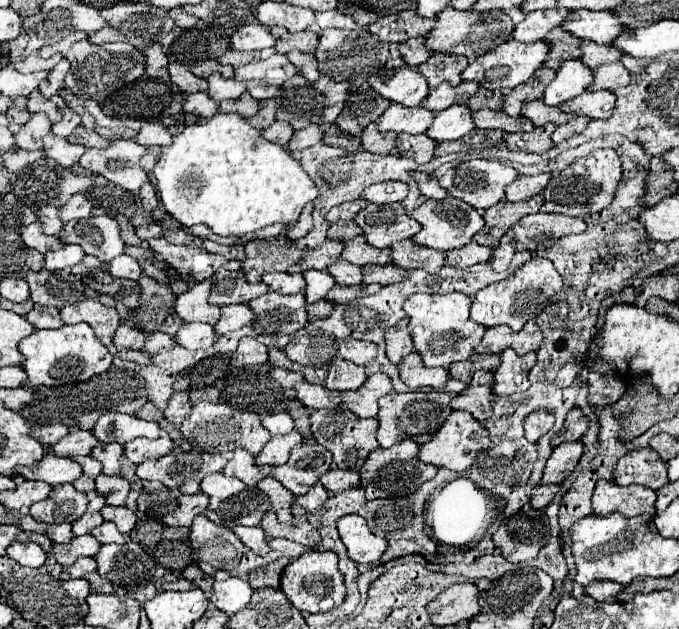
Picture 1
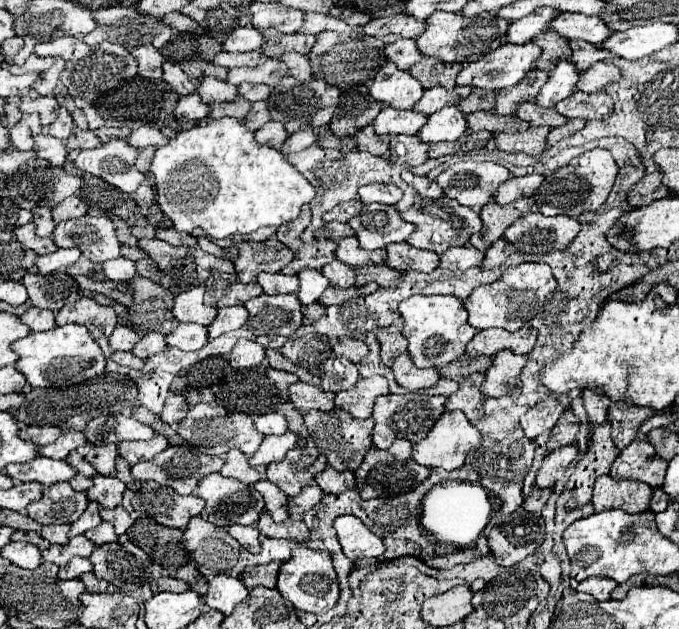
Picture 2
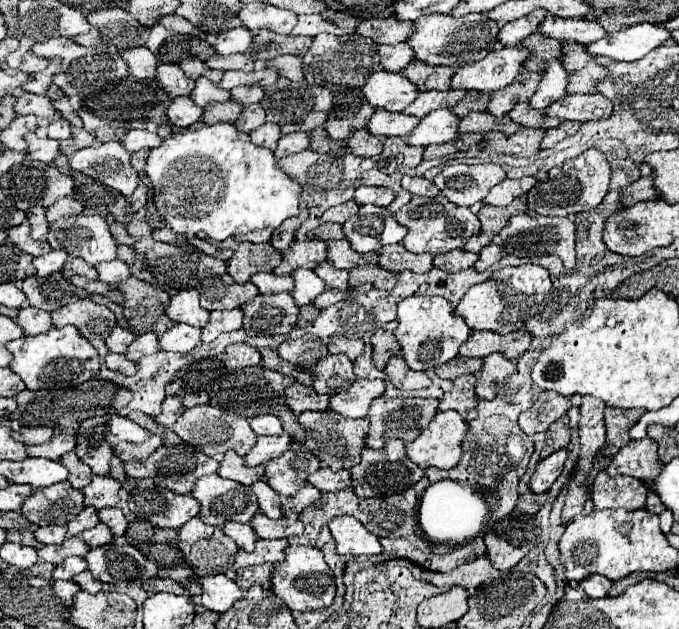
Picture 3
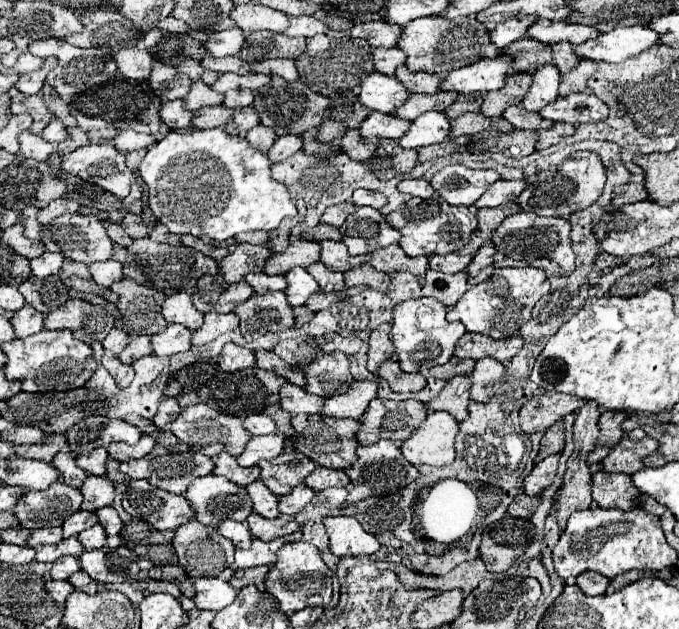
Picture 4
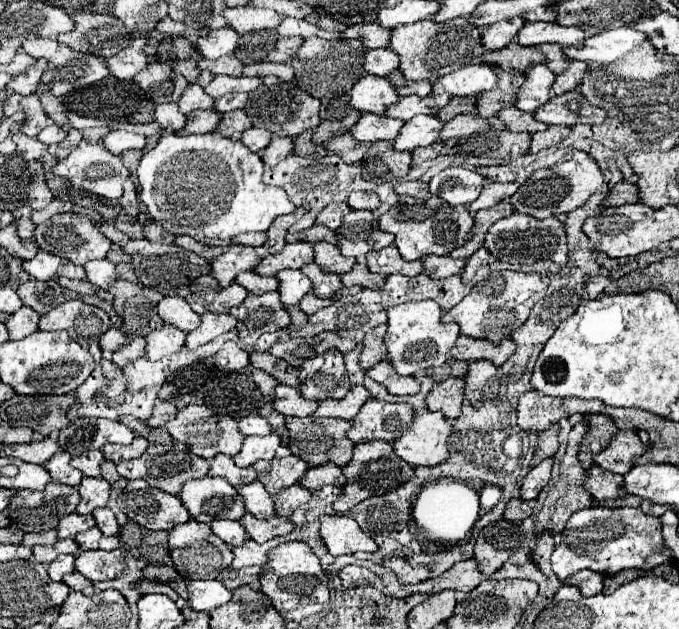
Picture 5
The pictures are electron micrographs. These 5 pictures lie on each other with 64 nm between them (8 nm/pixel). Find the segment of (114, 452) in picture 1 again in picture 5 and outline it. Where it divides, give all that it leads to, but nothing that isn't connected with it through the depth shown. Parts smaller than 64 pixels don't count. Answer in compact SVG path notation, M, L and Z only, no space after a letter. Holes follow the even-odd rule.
M100 450L86 452L82 456L72 458L72 466L82 470L86 476L100 476L100 464L104 462L104 454Z

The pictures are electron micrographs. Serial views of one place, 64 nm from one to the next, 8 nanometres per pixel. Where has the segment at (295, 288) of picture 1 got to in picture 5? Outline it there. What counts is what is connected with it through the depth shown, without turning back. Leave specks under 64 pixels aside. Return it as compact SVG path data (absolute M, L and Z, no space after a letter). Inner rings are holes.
M242 272L242 274L238 274L236 282L242 284L252 294L262 294L262 292L278 290L278 278L276 276L268 278L268 276L260 276L256 272Z

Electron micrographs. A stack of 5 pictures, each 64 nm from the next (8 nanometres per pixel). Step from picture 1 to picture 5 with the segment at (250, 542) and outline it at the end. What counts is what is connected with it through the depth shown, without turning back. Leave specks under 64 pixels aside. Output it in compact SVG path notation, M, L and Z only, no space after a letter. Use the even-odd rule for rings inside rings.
M216 520L212 522L212 532L224 542L230 542L230 546L244 546L248 540L246 530L242 530L242 524L236 520Z

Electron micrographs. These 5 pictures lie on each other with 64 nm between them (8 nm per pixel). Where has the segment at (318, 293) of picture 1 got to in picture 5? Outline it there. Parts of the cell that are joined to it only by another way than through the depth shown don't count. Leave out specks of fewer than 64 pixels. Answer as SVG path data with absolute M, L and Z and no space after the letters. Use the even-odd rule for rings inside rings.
M282 270L278 276L280 280L280 296L284 306L292 306L298 304L302 300L302 296L306 296L308 292L312 292L312 282L306 278L306 274L302 274L302 270Z

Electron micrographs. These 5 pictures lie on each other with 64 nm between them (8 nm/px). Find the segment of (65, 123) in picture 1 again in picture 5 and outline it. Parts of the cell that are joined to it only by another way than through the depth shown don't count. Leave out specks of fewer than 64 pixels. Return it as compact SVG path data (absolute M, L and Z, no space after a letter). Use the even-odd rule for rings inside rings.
M50 124L50 126L46 126L40 134L38 134L38 140L40 142L44 142L44 144L60 144L62 140L66 138L66 132L58 126L58 124Z

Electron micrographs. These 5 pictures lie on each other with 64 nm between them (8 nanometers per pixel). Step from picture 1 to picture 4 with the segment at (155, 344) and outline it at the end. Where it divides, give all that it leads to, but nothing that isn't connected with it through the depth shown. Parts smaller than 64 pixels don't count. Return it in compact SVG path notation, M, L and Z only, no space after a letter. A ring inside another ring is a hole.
M132 336L132 342L124 348L122 354L118 354L118 358L124 364L132 364L134 360L138 360L138 358L142 358L146 354L152 354L152 350L150 350L150 336Z

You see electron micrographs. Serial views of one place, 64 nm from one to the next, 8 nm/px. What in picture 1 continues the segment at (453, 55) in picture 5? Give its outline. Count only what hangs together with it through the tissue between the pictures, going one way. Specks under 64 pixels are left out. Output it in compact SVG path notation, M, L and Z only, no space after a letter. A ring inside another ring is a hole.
M446 8L438 14L438 24L434 26L434 30L430 34L426 34L428 42L426 46L434 52L454 52L454 54L464 54L470 60L494 50L498 44L506 42L512 38L514 32L514 24L510 20L510 16L506 12L494 10L488 14L478 14L472 10L454 10L454 8Z

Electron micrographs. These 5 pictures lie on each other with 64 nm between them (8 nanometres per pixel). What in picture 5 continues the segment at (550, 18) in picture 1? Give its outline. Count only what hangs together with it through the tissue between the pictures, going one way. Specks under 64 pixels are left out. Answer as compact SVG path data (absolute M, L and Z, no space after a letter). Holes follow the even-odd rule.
M510 18L510 20L502 20L496 24L490 24L482 30L482 44L488 50L500 50L506 44L510 44L516 36L518 30L524 28L524 20L522 18Z

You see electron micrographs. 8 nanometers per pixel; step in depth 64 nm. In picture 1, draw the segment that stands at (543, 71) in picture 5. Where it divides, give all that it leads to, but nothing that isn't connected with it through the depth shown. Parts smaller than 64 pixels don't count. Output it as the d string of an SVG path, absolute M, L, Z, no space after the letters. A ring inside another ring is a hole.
M570 60L564 62L556 74L556 80L546 88L544 102L558 106L590 88L590 82L594 74L592 68L586 66L582 60Z

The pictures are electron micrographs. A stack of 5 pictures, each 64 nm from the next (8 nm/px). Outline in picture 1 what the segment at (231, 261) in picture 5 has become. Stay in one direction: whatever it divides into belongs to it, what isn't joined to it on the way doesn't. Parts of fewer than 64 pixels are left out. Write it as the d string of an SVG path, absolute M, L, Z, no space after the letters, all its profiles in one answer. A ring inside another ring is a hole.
M284 236L274 240L252 240L244 248L246 260L242 262L242 270L250 282L260 282L264 272L286 272L306 254L306 248L300 250L296 242L290 242Z

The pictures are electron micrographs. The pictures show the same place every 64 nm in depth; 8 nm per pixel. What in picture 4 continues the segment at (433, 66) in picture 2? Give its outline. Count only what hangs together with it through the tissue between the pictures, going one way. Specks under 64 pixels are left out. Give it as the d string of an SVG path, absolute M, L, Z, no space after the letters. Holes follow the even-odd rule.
M400 66L396 70L396 78L410 90L410 92L422 92L422 94L434 94L438 92L438 86L442 84L442 76L440 74L410 74L410 70L406 70L406 66Z

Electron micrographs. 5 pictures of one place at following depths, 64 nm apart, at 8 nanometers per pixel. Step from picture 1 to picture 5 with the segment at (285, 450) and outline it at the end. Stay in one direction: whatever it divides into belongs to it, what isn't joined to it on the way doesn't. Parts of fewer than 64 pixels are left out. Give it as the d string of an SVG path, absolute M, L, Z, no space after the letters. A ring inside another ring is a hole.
M268 434L268 436L250 436L244 440L240 454L234 458L236 466L246 468L252 466L256 460L272 460L276 454L276 448L280 446L280 436L278 434Z

